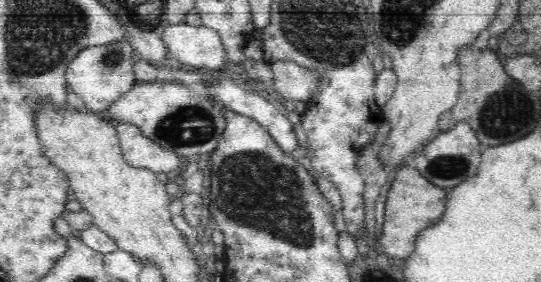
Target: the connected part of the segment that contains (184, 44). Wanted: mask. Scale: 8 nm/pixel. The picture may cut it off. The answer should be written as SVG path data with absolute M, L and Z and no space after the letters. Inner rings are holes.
M182 22L168 26L163 31L163 42L167 46L170 57L195 68L220 69L227 59L220 34L204 25L192 26Z

